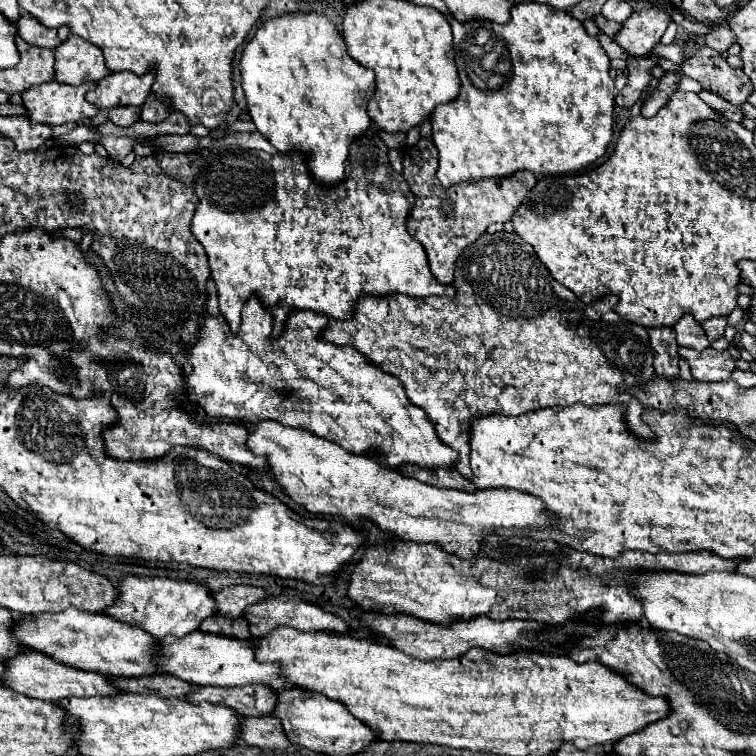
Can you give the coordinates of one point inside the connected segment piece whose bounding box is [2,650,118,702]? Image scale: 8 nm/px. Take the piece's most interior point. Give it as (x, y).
(34, 675)

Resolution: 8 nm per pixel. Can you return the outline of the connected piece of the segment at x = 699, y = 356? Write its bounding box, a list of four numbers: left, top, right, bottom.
[678,348,736,382]

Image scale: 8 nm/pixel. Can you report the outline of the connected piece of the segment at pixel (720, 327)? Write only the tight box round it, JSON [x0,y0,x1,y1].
[702,316,728,340]

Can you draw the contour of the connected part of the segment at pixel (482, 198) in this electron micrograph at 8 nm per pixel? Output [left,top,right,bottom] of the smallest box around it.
[402,138,536,284]

